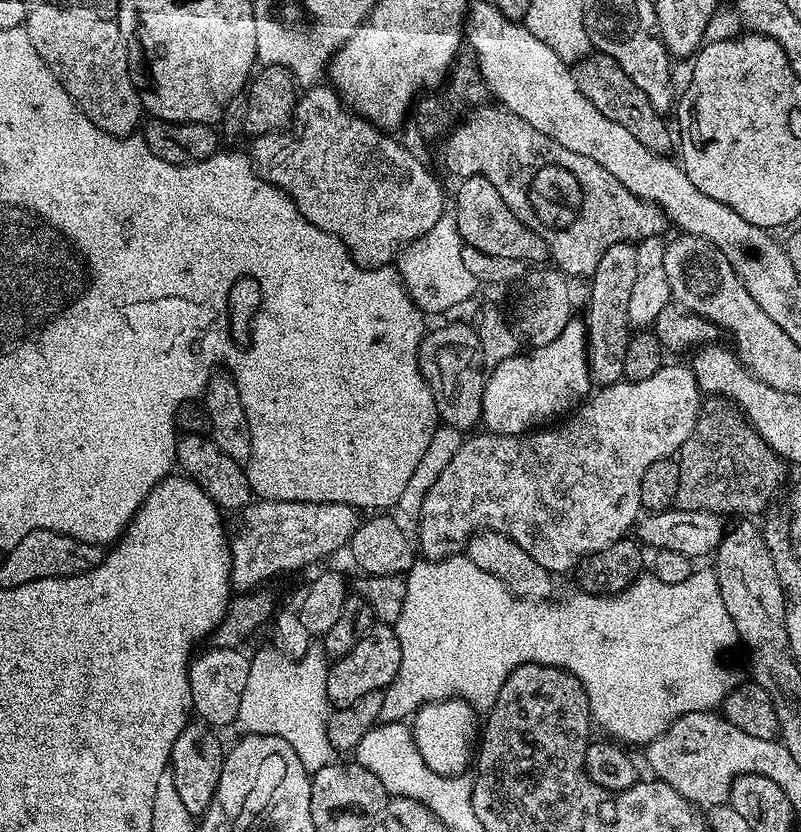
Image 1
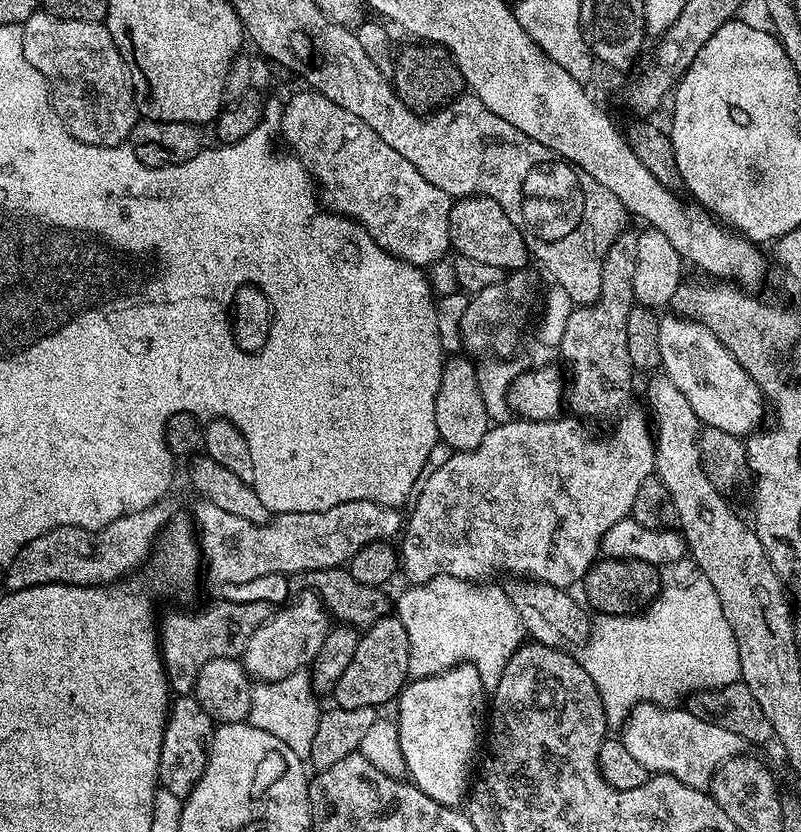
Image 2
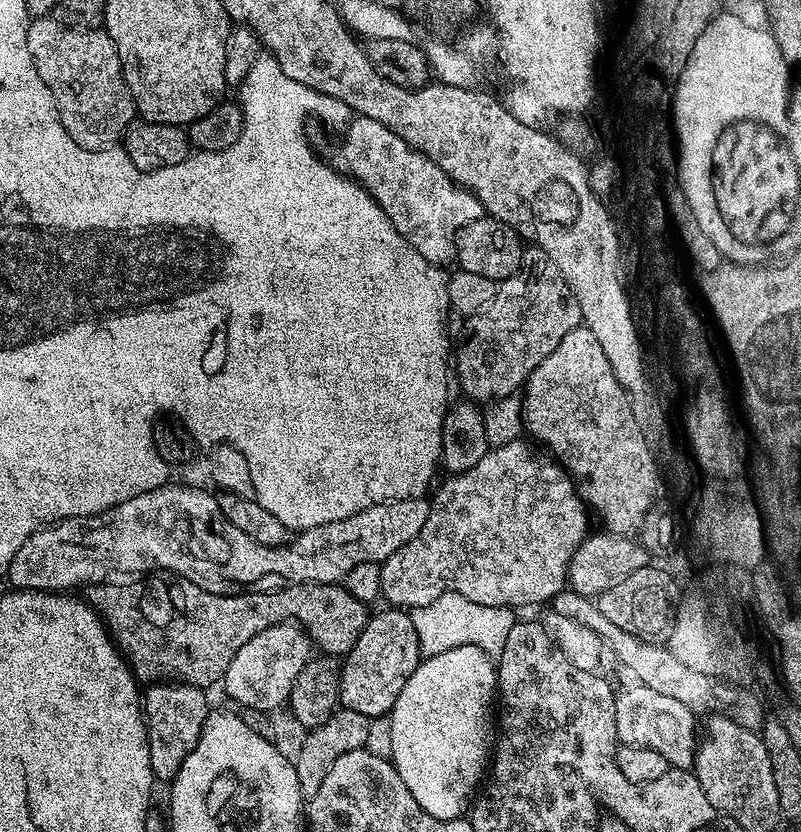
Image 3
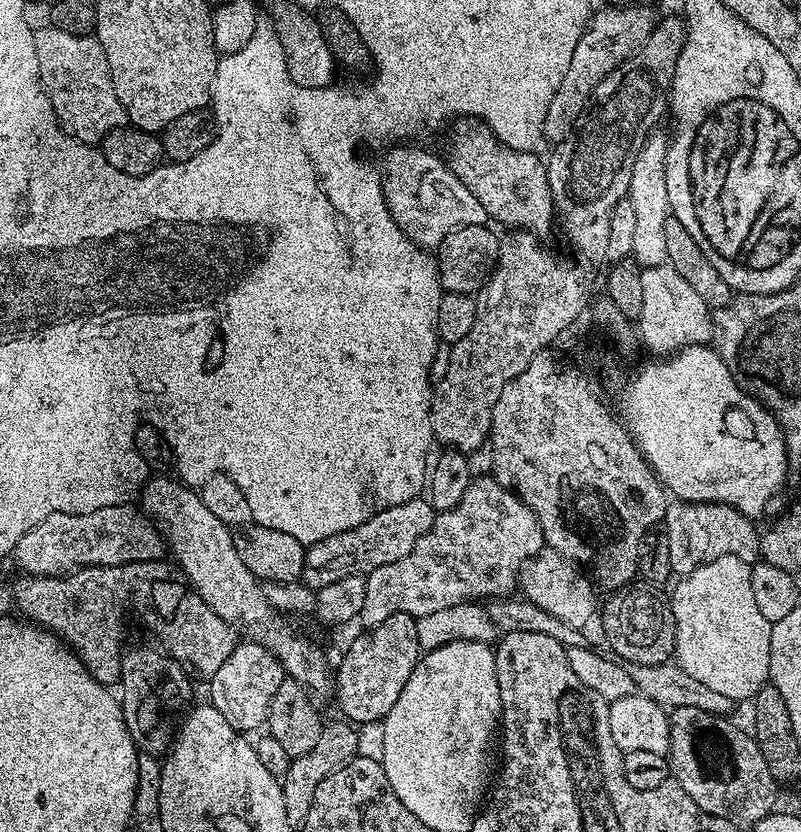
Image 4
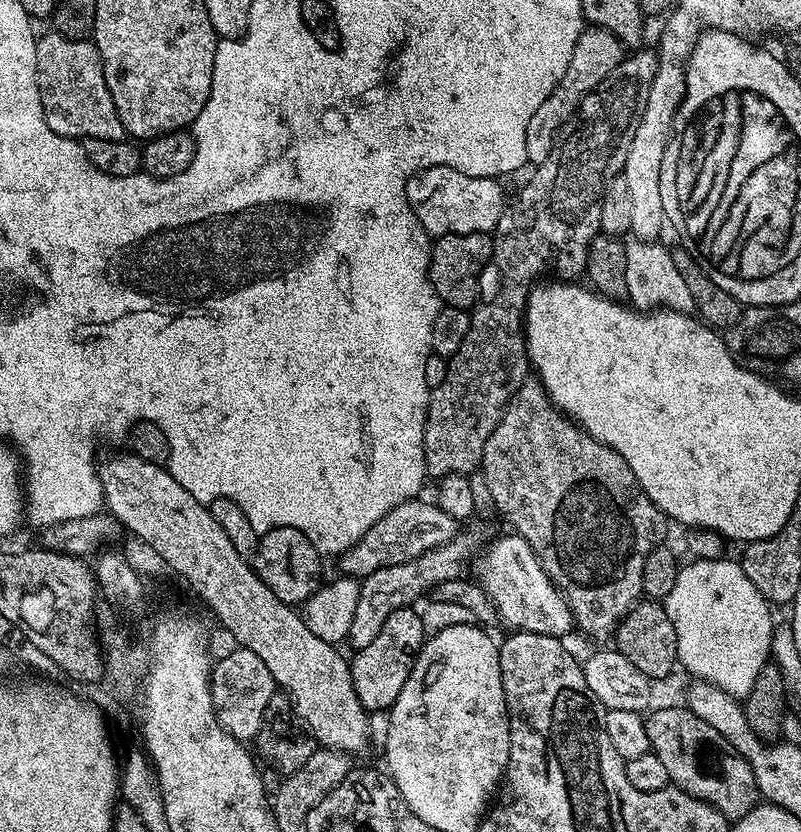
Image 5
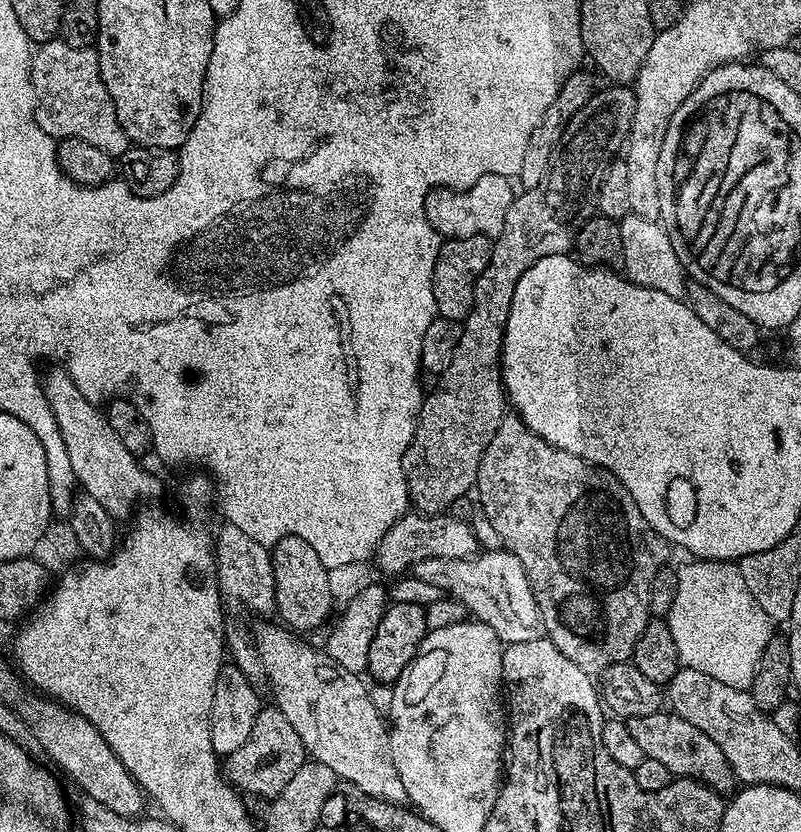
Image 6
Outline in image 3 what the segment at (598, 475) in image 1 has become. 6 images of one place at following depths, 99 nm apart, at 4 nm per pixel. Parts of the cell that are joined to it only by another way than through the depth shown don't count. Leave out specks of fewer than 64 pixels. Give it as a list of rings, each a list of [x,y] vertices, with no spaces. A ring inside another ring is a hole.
[[[517,438],[509,441],[508,444],[489,447],[484,456],[478,458],[478,462],[474,462],[474,466],[470,466],[470,470],[449,475],[448,481],[437,490],[436,497],[431,497],[428,517],[422,530],[418,530],[418,534],[405,548],[390,554],[390,558],[386,558],[383,564],[379,565],[381,572],[380,596],[388,599],[387,603],[391,607],[415,610],[422,606],[430,606],[430,602],[434,602],[434,598],[449,591],[460,594],[462,598],[466,598],[470,602],[478,602],[478,606],[498,606],[499,608],[519,610],[519,608],[526,607],[527,604],[540,604],[543,600],[544,603],[551,601],[552,597],[565,591],[568,563],[572,560],[572,554],[576,547],[586,539],[590,532],[588,520],[584,517],[586,508],[580,497],[576,495],[569,477],[559,463],[553,462],[551,459],[548,459],[549,461],[539,460],[522,441],[523,439]]]

